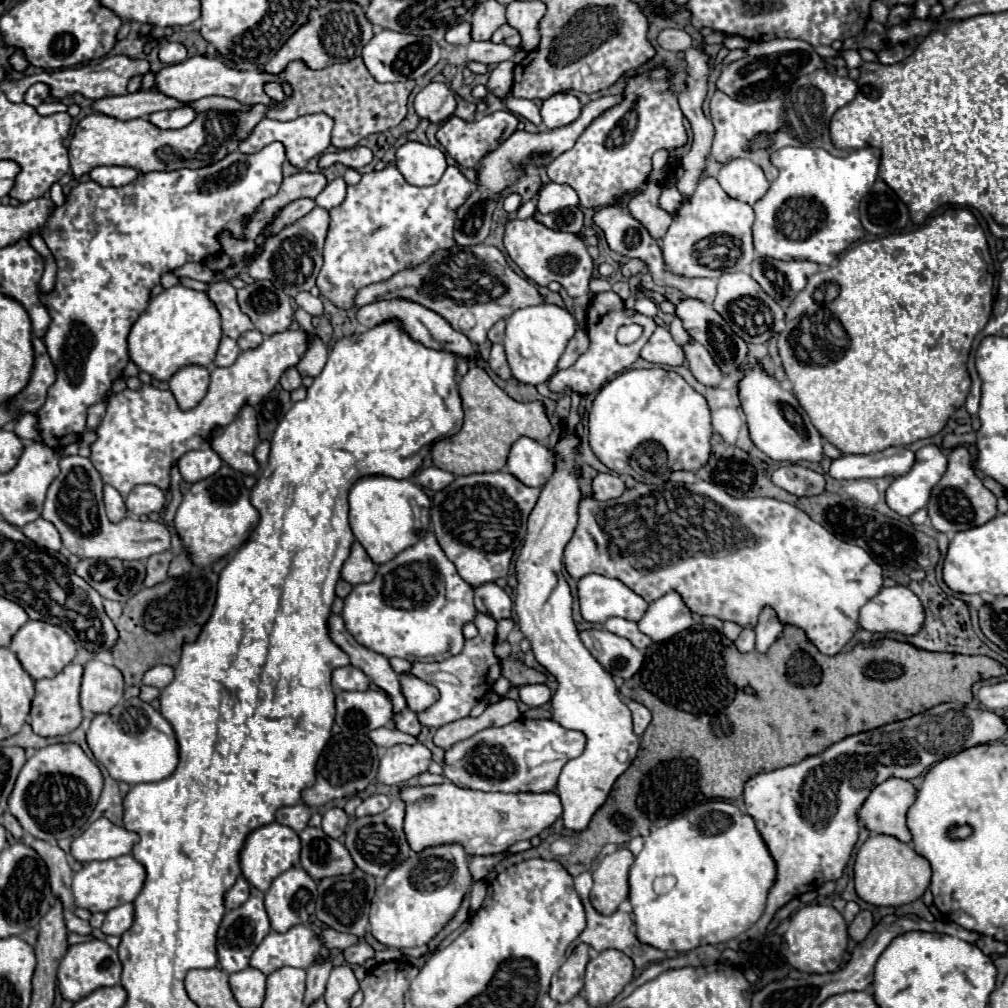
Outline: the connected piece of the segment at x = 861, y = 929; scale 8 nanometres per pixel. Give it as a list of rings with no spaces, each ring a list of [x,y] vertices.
[[[862,910],[862,912],[852,920],[852,924],[848,926],[850,938],[852,938],[852,940],[856,940],[856,942],[864,940],[872,926],[874,926],[874,922],[872,922],[872,914],[870,914],[868,910]]]

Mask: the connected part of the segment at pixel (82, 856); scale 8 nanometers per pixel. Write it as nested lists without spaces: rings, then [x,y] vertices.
[[[98,818],[72,842],[70,854],[82,864],[92,860],[112,860],[130,854],[136,842],[138,836],[134,832],[112,824],[108,818]]]

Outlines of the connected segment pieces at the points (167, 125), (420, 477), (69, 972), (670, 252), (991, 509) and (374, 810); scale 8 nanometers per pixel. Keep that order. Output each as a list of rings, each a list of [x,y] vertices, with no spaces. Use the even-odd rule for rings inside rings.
[[[184,106],[178,110],[154,112],[154,114],[150,114],[150,122],[164,130],[178,130],[178,128],[184,128],[186,124],[190,124],[190,120],[194,120],[194,116],[196,116],[196,112],[190,106]]]
[[[430,466],[430,468],[420,468],[416,474],[414,474],[414,480],[422,486],[422,488],[428,488],[432,492],[438,492],[442,488],[446,488],[452,480],[454,480],[454,474],[446,472],[446,470],[440,470],[436,466]]]
[[[92,938],[92,940],[80,942],[80,944],[74,944],[68,948],[68,952],[62,958],[60,968],[58,968],[58,986],[66,1000],[78,1002],[84,996],[88,996],[90,992],[94,992],[96,988],[120,984],[120,972],[122,972],[122,964],[118,960],[116,950],[110,948],[104,940]]]
[[[702,178],[690,198],[674,214],[674,222],[662,238],[662,252],[670,272],[690,278],[718,278],[724,272],[748,270],[756,258],[752,244],[754,210],[750,204],[726,196],[718,180]]]
[[[956,446],[948,456],[948,470],[936,484],[928,502],[928,516],[932,526],[938,532],[962,532],[986,524],[996,514],[996,496],[972,472],[968,450],[964,446]]]
[[[372,794],[368,796],[358,808],[356,808],[356,816],[368,816],[368,814],[378,814],[384,812],[390,806],[390,798],[384,794]]]

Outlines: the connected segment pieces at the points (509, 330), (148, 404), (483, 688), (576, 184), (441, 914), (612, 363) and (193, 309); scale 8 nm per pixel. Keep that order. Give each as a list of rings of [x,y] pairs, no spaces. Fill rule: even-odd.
[[[536,304],[516,310],[506,318],[506,334],[504,334],[504,350],[512,370],[512,376],[524,384],[542,384],[554,372],[556,364],[568,344],[568,340],[576,332],[576,322],[572,314],[554,304]]]
[[[284,330],[266,336],[260,346],[240,352],[232,366],[214,368],[206,396],[192,410],[180,410],[170,390],[158,390],[150,384],[112,394],[106,416],[96,430],[96,440],[90,444],[90,462],[122,498],[138,484],[154,484],[168,490],[172,464],[182,454],[202,448],[202,440],[208,442],[214,428],[230,424],[242,406],[256,406],[278,384],[282,372],[298,364],[306,344],[308,334],[304,330]]]
[[[480,612],[476,614],[472,622],[478,628],[478,636],[472,640],[466,640],[464,650],[460,654],[450,656],[448,660],[442,660],[442,662],[432,662],[432,664],[414,662],[410,670],[410,674],[434,684],[440,692],[440,698],[435,705],[418,714],[420,723],[426,728],[436,730],[448,722],[468,716],[474,704],[478,704],[478,700],[482,698],[482,694],[488,692],[492,684],[500,678],[500,660],[492,652],[494,642],[496,642],[496,622],[490,616],[480,614]]]
[[[660,64],[626,78],[622,102],[594,118],[576,144],[546,166],[546,172],[552,182],[572,186],[580,198],[580,206],[604,208],[618,204],[624,194],[636,192],[646,184],[656,150],[672,152],[686,142],[684,114],[672,92],[670,70]]]
[[[442,844],[412,854],[400,866],[390,870],[384,882],[376,888],[370,906],[372,936],[390,948],[428,944],[458,912],[470,884],[472,874],[468,868],[468,854],[462,844]]]
[[[614,292],[594,294],[592,302],[596,302],[596,304],[586,314],[586,332],[588,332],[588,338],[590,338],[590,346],[588,346],[588,350],[568,370],[560,370],[560,372],[556,372],[548,380],[548,388],[552,392],[564,392],[566,388],[570,388],[572,392],[578,392],[582,396],[598,392],[608,380],[612,380],[620,372],[628,370],[628,366],[632,366],[636,362],[642,346],[648,342],[648,338],[652,336],[652,332],[656,328],[656,322],[650,316],[644,316],[644,314],[638,314],[638,312],[634,316],[628,316],[624,300],[618,294],[614,294]],[[634,322],[644,328],[644,334],[640,336],[640,340],[636,340],[630,346],[618,344],[616,342],[616,330],[620,326],[624,326],[624,324],[634,324]]]
[[[178,284],[150,300],[148,308],[130,330],[128,354],[142,372],[148,372],[158,380],[170,380],[170,376],[186,364],[210,366],[214,362],[220,338],[220,312],[208,294]]]

